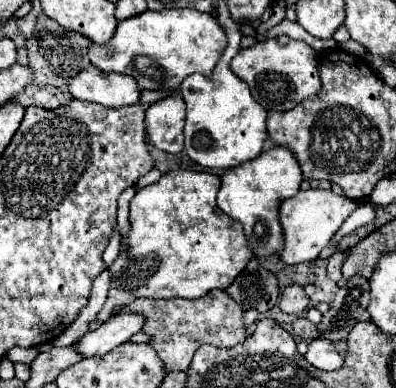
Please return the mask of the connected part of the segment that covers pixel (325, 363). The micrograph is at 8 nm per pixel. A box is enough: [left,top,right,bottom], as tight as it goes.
[304,339,344,371]

